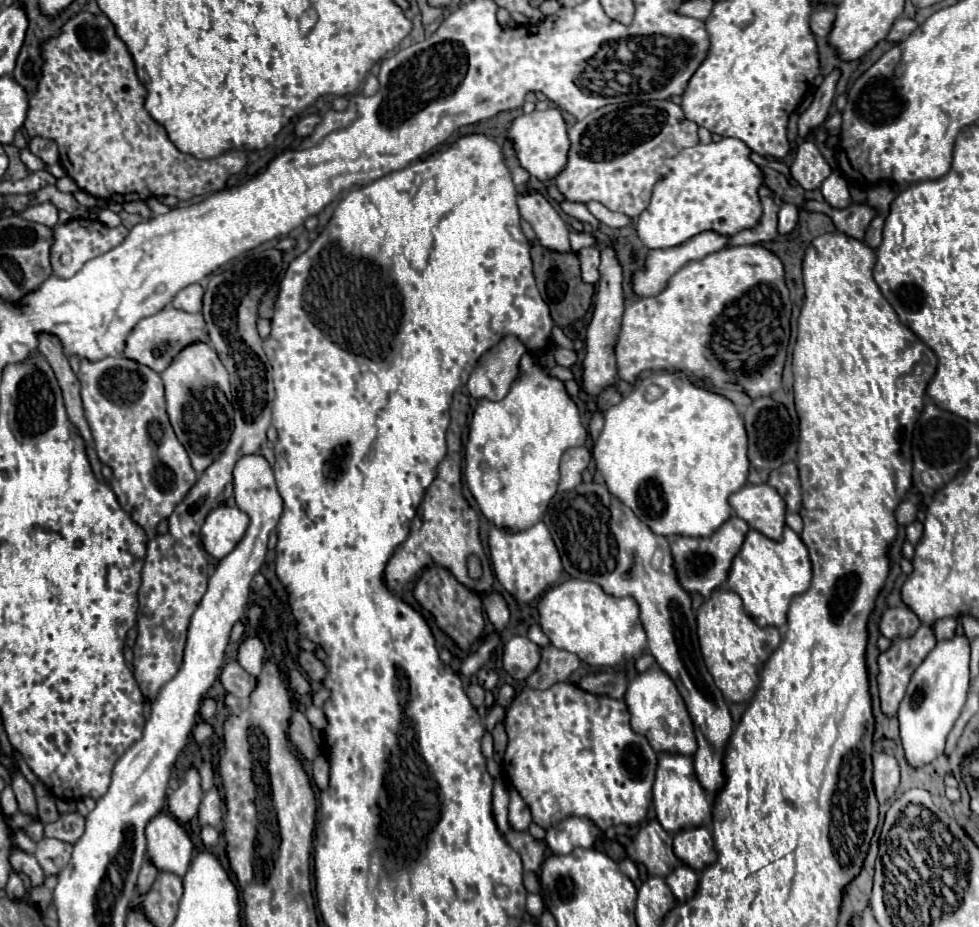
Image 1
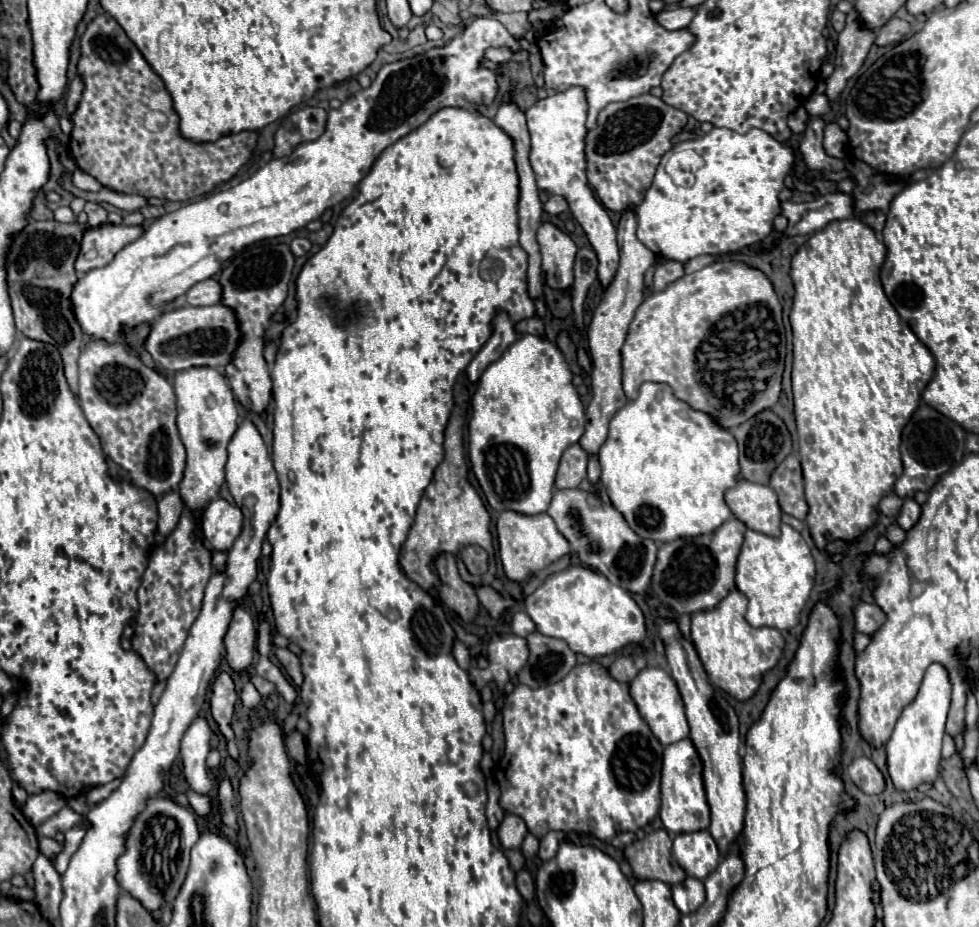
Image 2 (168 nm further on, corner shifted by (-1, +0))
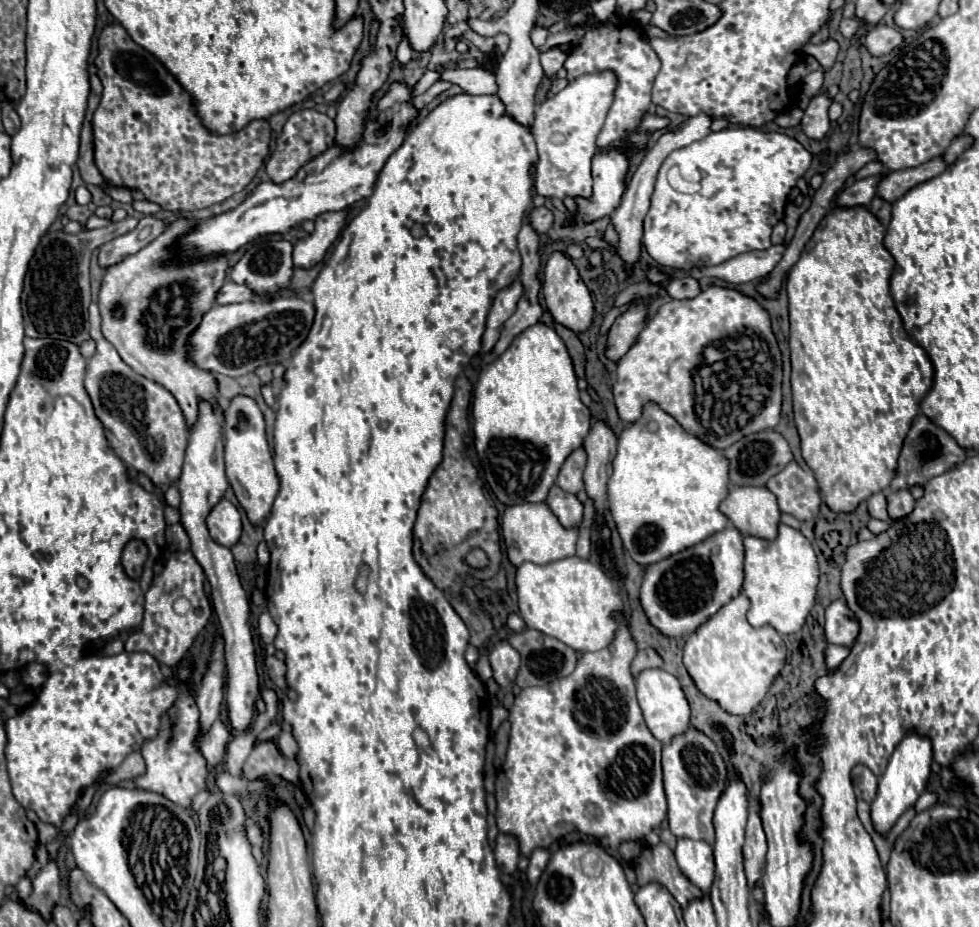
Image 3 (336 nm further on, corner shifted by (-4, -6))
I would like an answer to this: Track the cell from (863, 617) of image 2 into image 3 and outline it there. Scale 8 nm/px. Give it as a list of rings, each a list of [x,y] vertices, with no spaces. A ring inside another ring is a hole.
[[[834,600],[826,608],[826,640],[828,644],[840,644],[840,646],[852,646],[856,636],[858,636],[858,620],[854,614],[848,610],[844,600]]]

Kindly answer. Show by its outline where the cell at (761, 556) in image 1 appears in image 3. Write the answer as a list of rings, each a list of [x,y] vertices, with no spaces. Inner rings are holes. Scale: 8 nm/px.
[[[786,524],[778,526],[776,540],[762,540],[756,536],[744,536],[744,594],[750,598],[748,622],[756,628],[770,624],[780,634],[798,632],[814,606],[818,584],[818,562],[812,544]]]

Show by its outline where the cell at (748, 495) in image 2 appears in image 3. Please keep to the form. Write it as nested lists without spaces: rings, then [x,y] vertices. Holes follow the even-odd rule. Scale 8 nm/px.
[[[764,486],[734,488],[720,504],[720,510],[732,520],[742,536],[774,540],[778,534],[780,510],[774,494]]]

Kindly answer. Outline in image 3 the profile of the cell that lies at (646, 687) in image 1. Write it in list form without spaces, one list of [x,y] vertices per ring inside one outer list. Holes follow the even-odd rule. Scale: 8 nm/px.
[[[648,668],[642,670],[636,676],[636,690],[638,690],[638,702],[644,714],[644,720],[650,728],[650,732],[654,734],[654,738],[658,738],[662,744],[670,742],[672,736],[684,732],[690,724],[690,706],[688,700],[680,688],[680,682],[668,674],[662,668]]]

